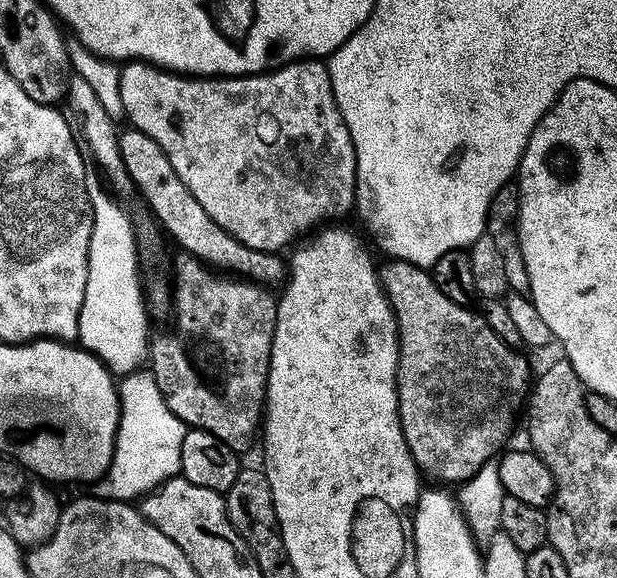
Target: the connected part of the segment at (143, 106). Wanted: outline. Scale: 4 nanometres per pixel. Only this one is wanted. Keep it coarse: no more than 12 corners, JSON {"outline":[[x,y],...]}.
{"outline":[[324,60],[120,66],[128,124],[277,253],[357,199]]}

